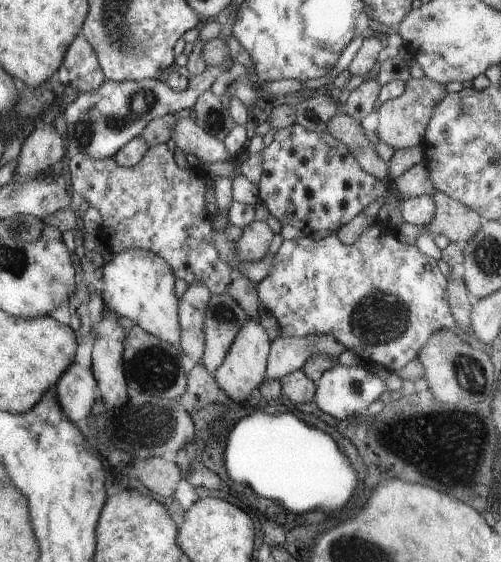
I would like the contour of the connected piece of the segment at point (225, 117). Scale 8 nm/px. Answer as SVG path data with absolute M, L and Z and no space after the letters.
M210 89L196 97L191 110L196 126L216 140L222 141L235 125L228 109L220 104L220 100Z

